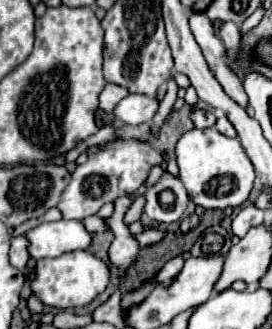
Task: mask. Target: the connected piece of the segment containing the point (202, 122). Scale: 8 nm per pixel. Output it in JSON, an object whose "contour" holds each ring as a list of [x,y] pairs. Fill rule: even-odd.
{"contour":[[[194,106],[190,110],[190,118],[192,118],[192,122],[194,122],[196,128],[210,128],[210,126],[216,124],[216,116],[212,112],[208,112],[208,110],[198,108],[198,106]]]}

